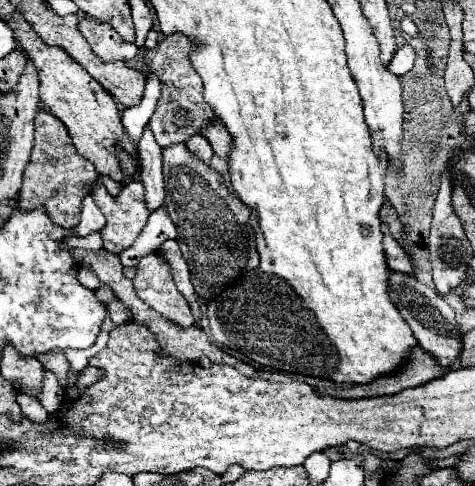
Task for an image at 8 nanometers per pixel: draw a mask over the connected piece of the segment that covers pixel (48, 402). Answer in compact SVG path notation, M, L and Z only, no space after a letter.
M44 368L44 388L40 390L38 400L50 414L54 414L64 402L64 388L58 384L54 372L50 372L48 368Z

